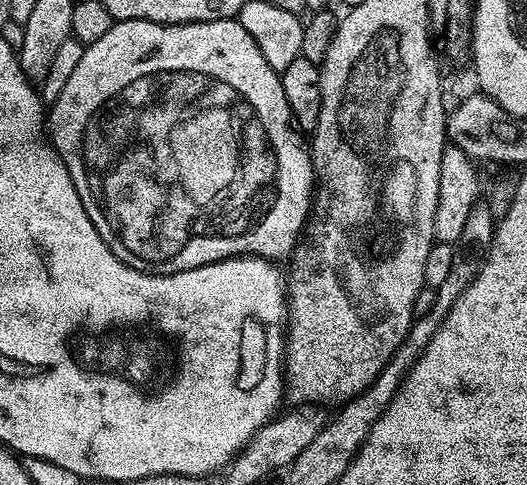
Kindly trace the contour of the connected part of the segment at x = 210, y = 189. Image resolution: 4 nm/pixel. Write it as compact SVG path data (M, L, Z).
M123 18L114 21L111 29L100 40L95 40L95 44L85 47L83 60L79 60L79 68L75 68L75 72L71 72L71 80L67 80L67 84L63 84L63 92L59 92L59 96L51 103L51 109L47 114L47 133L75 184L75 192L79 192L79 200L83 200L83 208L87 212L91 224L95 224L99 236L103 236L107 248L111 248L111 252L115 252L115 256L119 256L119 260L123 264L141 270L144 274L174 274L184 270L194 270L212 262L222 262L224 258L240 258L242 256L252 256L264 260L278 260L277 258L281 257L284 259L286 256L292 255L311 217L311 207L315 197L315 175L310 147L307 145L306 139L305 142L301 139L304 138L302 131L297 129L293 121L293 113L287 104L287 96L283 93L280 73L273 70L271 64L267 64L267 60L263 60L263 52L259 52L259 44L255 44L255 40L251 40L247 28L243 28L243 24L239 24L236 18L220 18L210 22L178 22L176 24L152 22L142 18Z

